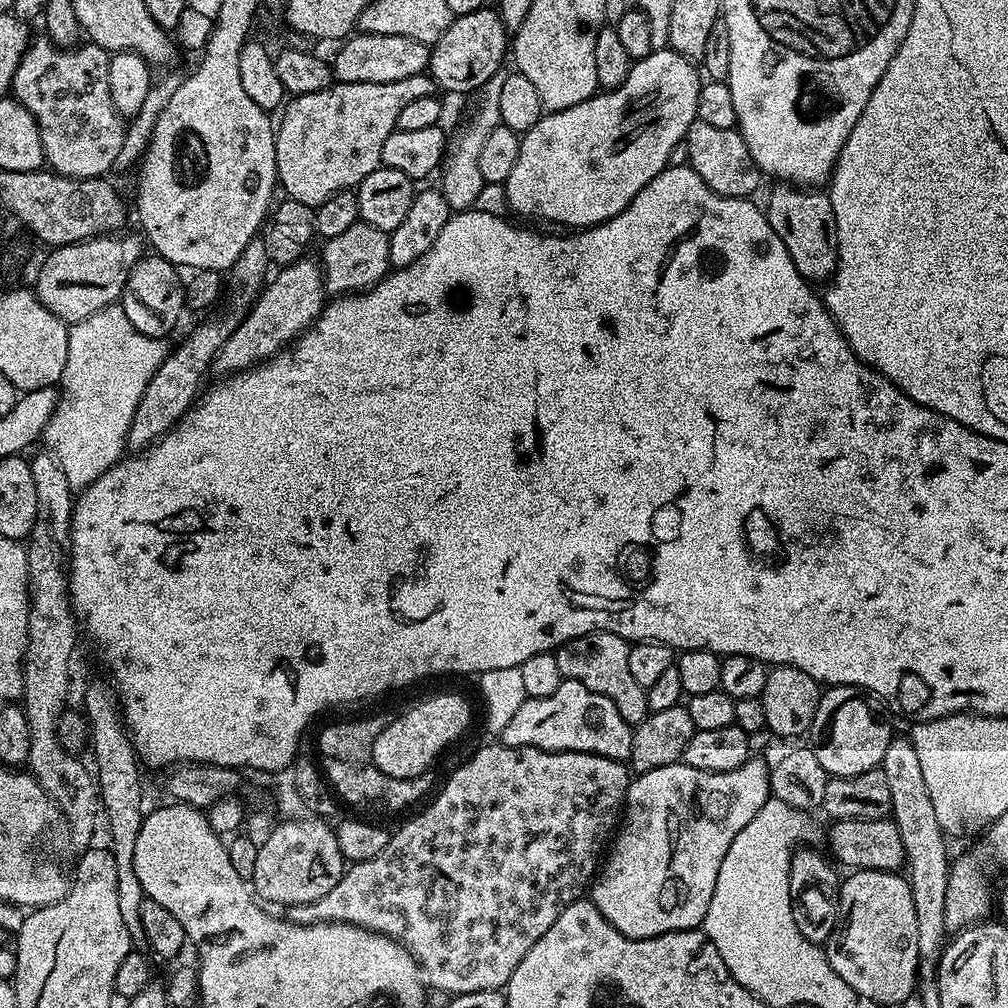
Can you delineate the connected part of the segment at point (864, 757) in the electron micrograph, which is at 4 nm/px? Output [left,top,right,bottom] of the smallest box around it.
[810,684,894,777]

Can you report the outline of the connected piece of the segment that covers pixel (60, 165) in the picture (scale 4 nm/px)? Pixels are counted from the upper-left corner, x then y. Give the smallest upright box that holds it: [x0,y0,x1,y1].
[10,38,126,180]

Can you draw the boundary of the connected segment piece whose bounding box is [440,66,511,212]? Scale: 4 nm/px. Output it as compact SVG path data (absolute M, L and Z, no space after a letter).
M502 67L495 72L494 76L488 82L483 84L476 98L478 99L478 106L474 114L465 124L457 140L455 137L455 140L449 147L445 162L442 166L444 176L442 183L440 183L440 188L444 193L451 211L457 212L471 209L475 205L473 203L477 200L482 190L485 191L486 185L478 165L479 151L482 150L487 135L500 124L499 92L502 91L503 83L509 78L510 72L511 69L509 67Z

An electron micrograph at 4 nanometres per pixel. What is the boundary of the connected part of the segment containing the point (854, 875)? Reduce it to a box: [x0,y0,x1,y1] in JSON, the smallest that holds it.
[826,868,920,1004]

